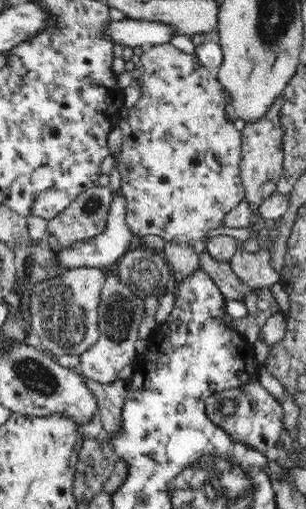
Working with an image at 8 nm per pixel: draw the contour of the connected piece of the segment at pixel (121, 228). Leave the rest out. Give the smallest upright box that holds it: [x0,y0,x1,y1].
[58,189,135,270]

